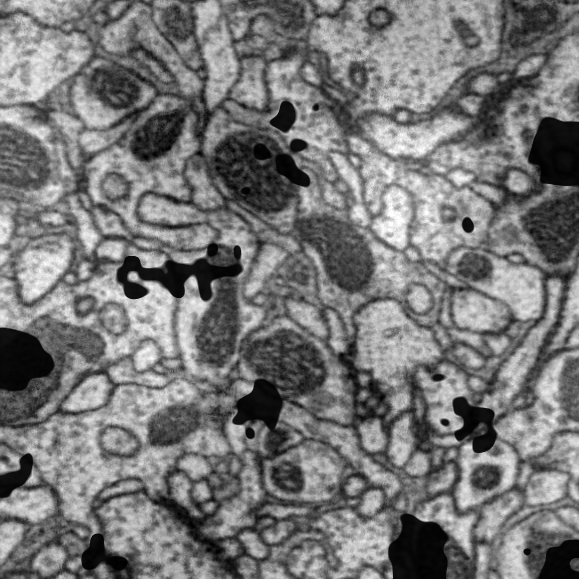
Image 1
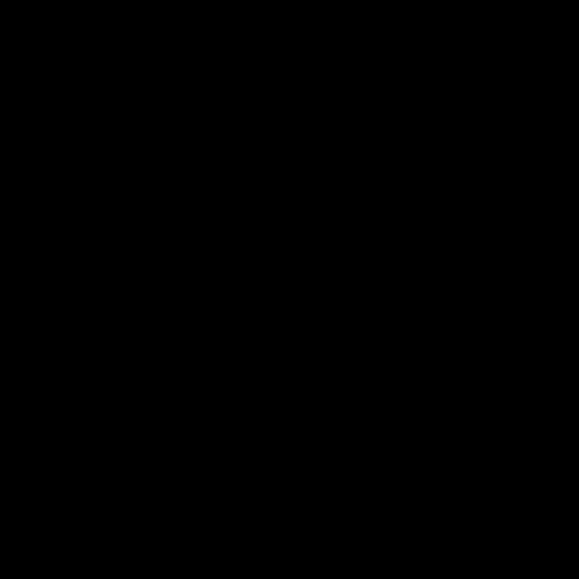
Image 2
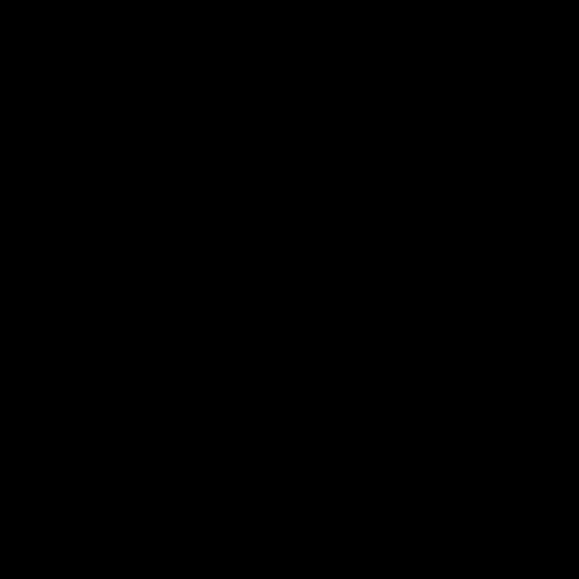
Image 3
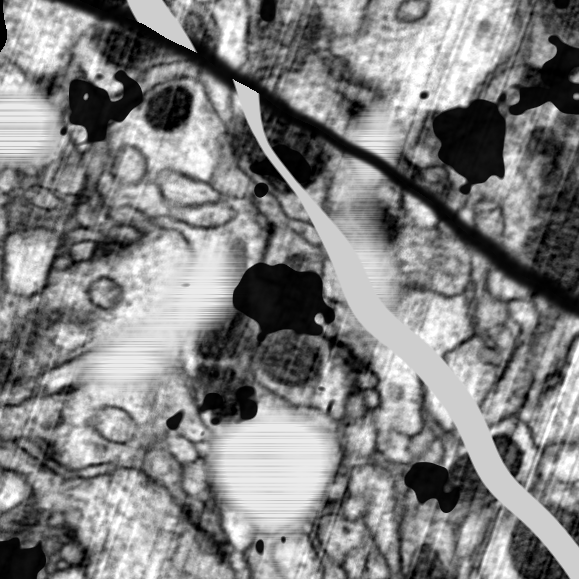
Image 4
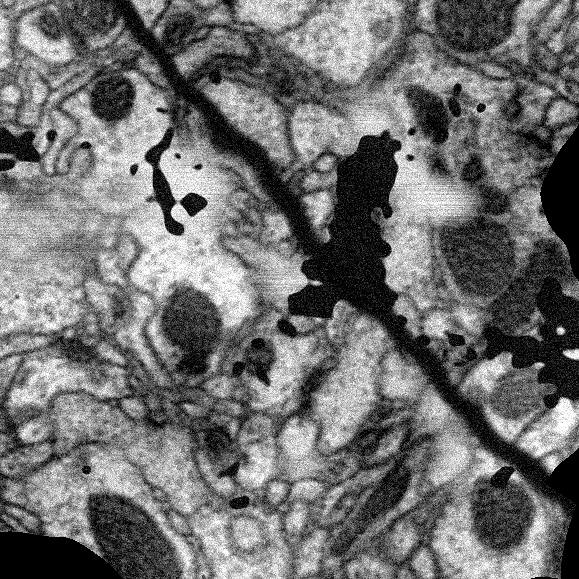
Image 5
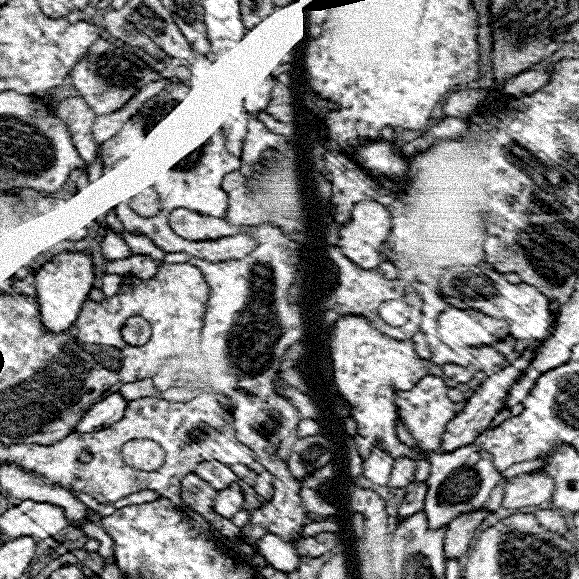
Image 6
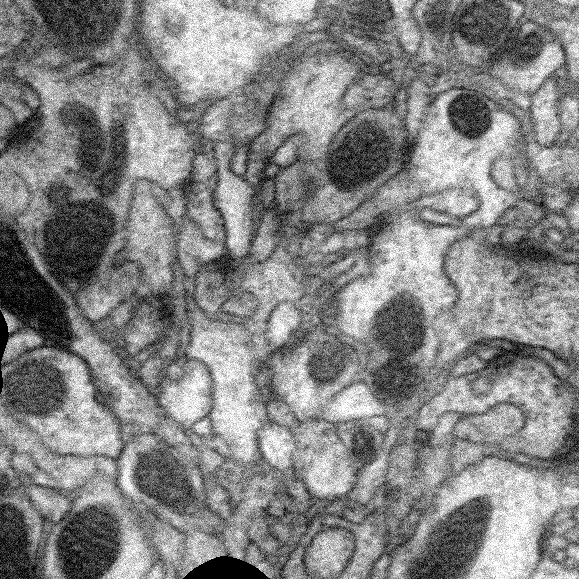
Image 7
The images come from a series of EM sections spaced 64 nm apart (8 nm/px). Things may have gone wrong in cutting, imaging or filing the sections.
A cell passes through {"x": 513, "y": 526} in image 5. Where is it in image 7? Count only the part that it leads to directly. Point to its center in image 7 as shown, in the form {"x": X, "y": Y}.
{"x": 95, "y": 563}

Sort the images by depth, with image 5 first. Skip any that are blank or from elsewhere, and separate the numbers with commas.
5, 7, 4, 6, 1

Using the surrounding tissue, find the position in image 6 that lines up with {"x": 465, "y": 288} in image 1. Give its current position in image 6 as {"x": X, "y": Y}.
{"x": 454, "y": 303}

